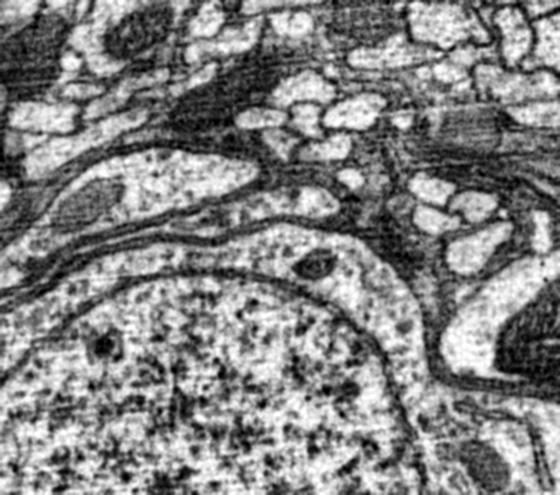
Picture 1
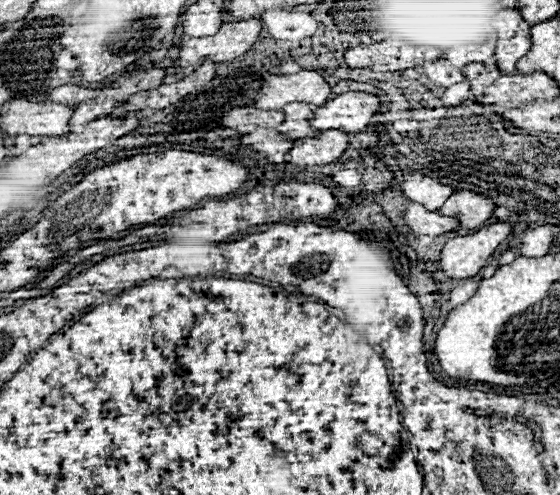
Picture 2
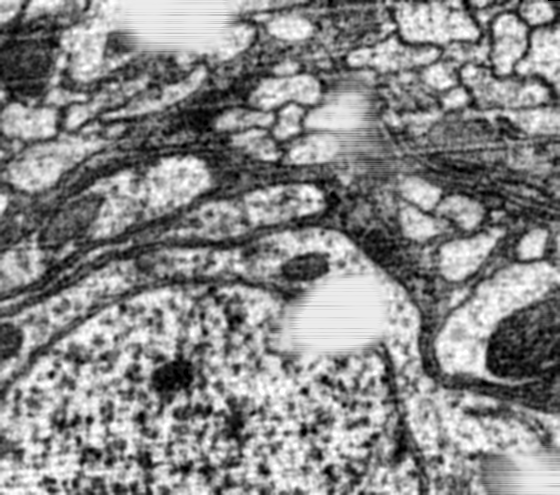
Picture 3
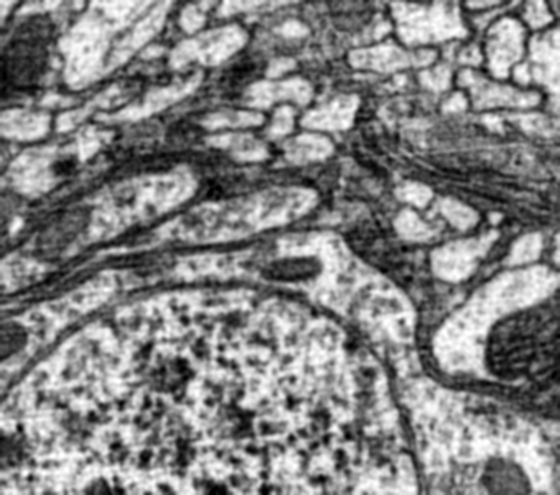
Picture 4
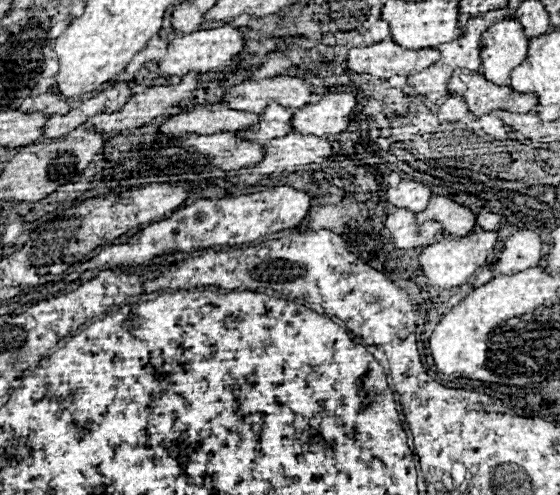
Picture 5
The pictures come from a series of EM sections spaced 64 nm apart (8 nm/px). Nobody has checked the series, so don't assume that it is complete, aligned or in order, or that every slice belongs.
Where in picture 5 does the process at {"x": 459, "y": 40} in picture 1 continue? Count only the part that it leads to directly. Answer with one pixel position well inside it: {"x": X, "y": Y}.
{"x": 413, "y": 25}

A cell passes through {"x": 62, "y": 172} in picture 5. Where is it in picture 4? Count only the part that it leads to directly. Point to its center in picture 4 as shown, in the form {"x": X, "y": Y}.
{"x": 37, "y": 171}

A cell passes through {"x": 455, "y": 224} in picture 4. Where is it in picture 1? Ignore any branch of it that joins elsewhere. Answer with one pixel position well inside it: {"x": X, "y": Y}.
{"x": 478, "y": 206}

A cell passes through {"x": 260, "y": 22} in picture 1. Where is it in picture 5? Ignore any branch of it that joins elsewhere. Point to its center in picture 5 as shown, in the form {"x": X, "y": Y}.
{"x": 206, "y": 49}

